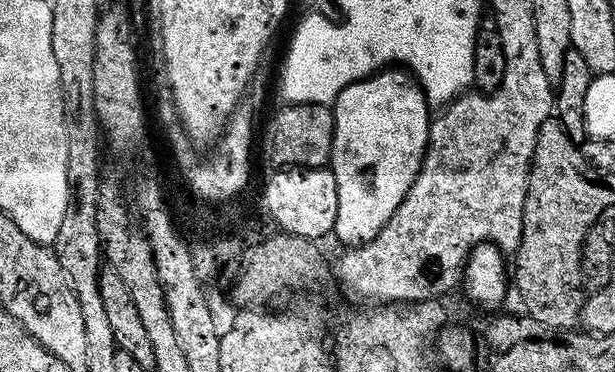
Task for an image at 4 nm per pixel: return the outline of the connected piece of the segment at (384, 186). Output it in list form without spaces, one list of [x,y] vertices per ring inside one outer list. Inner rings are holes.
[[[387,69],[348,85],[332,104],[334,112],[334,144],[329,166],[336,177],[338,200],[333,238],[338,238],[343,248],[363,247],[375,239],[392,217],[392,213],[404,201],[412,181],[416,181],[426,143],[430,139],[432,108],[426,102],[426,94],[417,86],[405,70]]]

